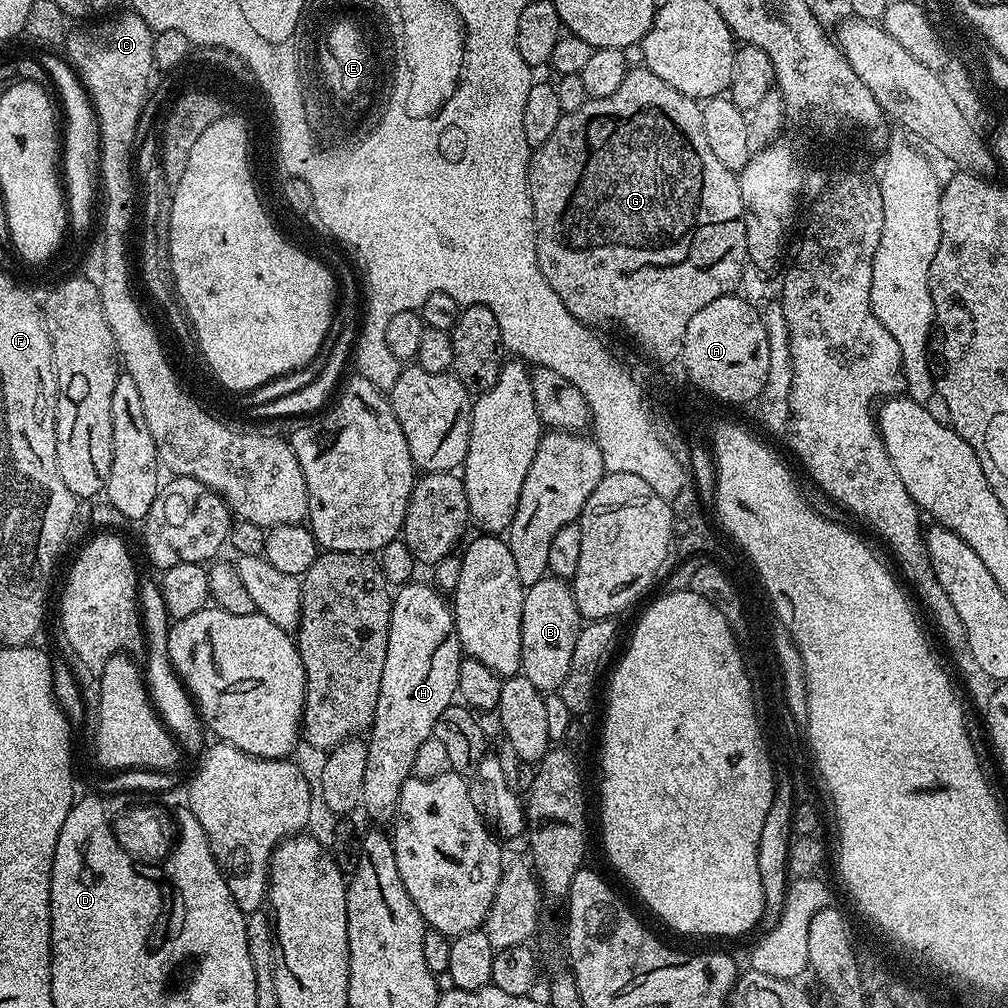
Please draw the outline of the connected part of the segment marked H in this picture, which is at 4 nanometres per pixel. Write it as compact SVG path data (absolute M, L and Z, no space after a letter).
M416 583L403 585L392 602L386 666L382 666L378 706L366 740L368 753L362 782L362 808L376 820L395 813L402 786L413 775L412 767L420 747L433 739L442 710L458 696L456 687L462 649L456 633L456 618L449 601L431 583Z

